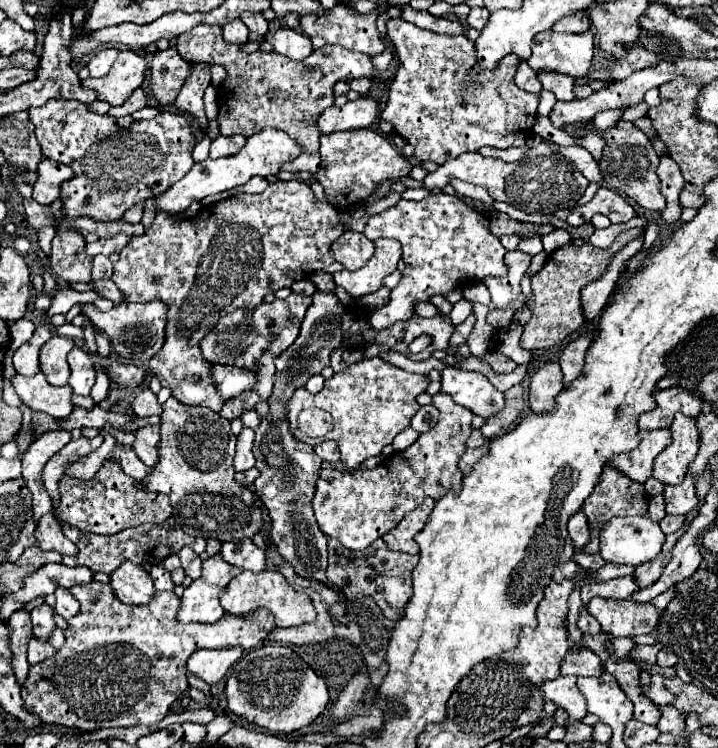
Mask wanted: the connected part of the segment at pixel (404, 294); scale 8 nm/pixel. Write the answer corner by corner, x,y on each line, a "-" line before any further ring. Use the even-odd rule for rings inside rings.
428,195
422,201
400,199
390,209
370,217
364,235
368,239
394,237
402,243
402,259
406,269
400,283
392,289
390,301
372,311
370,325
374,329
386,329
394,321
410,319
414,315
416,301
428,301
432,295
444,295
460,289
468,281
478,281
490,275
504,275
504,247
488,229
488,217
476,209
464,205
454,195

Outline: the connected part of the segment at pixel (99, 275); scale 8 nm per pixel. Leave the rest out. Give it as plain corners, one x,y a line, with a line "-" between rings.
96,255
94,257
92,277
94,279
110,279
112,277
112,261
106,255

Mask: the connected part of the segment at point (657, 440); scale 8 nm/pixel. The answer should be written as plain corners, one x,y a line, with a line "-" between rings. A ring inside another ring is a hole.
654,429
654,431
642,431
642,441
636,449
630,453
616,455
610,465
620,469
624,475
628,475
636,483
646,483
652,477
652,465
660,451
664,451
672,441
672,435
668,429

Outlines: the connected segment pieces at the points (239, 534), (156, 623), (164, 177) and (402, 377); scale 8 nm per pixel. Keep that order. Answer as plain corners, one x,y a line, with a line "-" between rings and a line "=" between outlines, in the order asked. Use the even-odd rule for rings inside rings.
170,397
162,405
160,415
160,443
158,443
158,463
152,467
150,475
140,481
140,489
164,493
172,505
172,517
184,529
184,533
202,539
218,539
218,541
234,541
246,539
260,531
262,527
262,509
258,497
246,489
244,485
234,481
234,449
236,437
230,431
230,423
224,421
218,413
212,413
204,407
186,407
180,405
174,397
=
92,581
92,585
76,585
70,589
70,593
80,601
82,609
68,621
68,627
64,631
66,643
50,659
32,667
28,681
22,687
22,697
24,707
30,713
40,715
44,723
60,727
64,725
66,729
78,731
156,725
168,715
170,705
188,689
186,661
194,651
202,647
222,649
232,645
252,649
266,643
266,635
276,627
272,625
272,617
268,617
264,609
258,609
256,613
252,613
252,617
246,619
224,615
212,625
182,625
180,621
176,621
180,597
176,597
174,591
156,593
148,605
124,605
122,601
116,601
110,585
96,581
=
48,101
42,107
28,109
30,121
36,127
36,137
40,141
42,153
48,159
60,161
74,169
74,179
62,185
62,201
68,217
90,215
96,221
114,221
124,215
138,201
146,201
148,197
158,197
166,189
170,189
188,169
194,165
192,149
194,149
194,131
188,125
184,115
162,111
150,121
134,121
130,129
120,129
114,117
98,115
86,109
80,101
=
380,357
362,359
354,365
350,365
346,371
336,373
332,379
328,379
324,389
316,395
308,393
304,387
296,389
296,393
288,401
286,421
290,425
292,435
298,441
308,443
308,445
318,445
324,439
328,439
332,433
332,439
340,445
342,461
346,463
346,467
354,469
364,459
380,455
382,449
386,445
390,445
392,439
402,429
410,427
410,419
420,409
420,405
416,403
416,395
420,395
428,387
428,383
430,381
426,375
402,371
402,369
382,361
-
308,407
320,407
332,415
334,427
332,427
332,431
328,431
328,435
310,439
298,429
298,415
302,409
308,409

